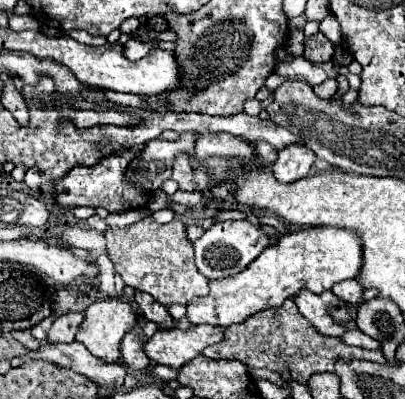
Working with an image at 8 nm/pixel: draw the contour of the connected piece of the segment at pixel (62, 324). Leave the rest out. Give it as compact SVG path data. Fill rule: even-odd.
M69 312L69 314L59 316L53 322L53 326L49 328L47 340L53 344L59 344L59 342L71 344L75 340L75 334L77 334L81 322L83 322L83 314L79 314L79 312Z

